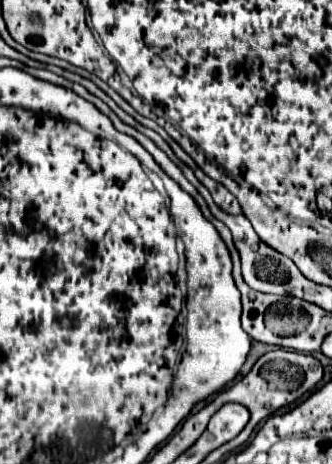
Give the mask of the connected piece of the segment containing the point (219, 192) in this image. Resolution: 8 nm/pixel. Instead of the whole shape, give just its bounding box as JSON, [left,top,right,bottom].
[188,161,242,215]

